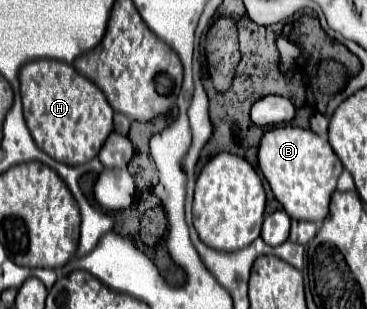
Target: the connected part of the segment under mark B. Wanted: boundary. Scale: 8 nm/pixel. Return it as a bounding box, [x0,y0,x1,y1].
[258,127,342,223]

